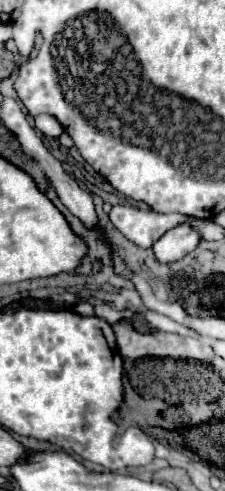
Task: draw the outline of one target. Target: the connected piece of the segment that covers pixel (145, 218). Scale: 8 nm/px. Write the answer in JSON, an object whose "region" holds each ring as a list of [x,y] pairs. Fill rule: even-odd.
{"region":[[[114,206],[110,212],[112,224],[140,248],[152,248],[152,244],[170,228],[188,218],[184,214],[158,214],[132,206]]]}

